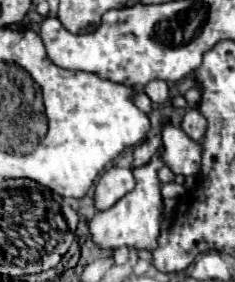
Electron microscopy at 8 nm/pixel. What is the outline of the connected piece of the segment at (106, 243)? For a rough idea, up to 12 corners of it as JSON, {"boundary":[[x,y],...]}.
{"boundary":[[162,147],[134,167],[136,187],[90,221],[96,245],[154,251]]}

